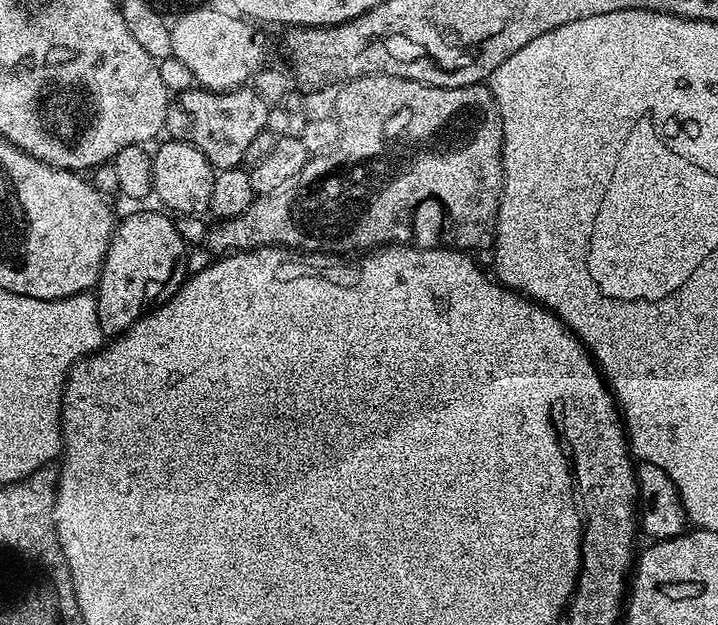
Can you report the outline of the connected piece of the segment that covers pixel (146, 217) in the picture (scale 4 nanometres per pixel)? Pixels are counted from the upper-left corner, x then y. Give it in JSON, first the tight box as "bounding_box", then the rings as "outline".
{"bounding_box":[94,212,186,337],"outline":[[[136,212],[125,220],[123,217],[112,234],[112,241],[100,271],[100,282],[94,292],[98,322],[105,337],[123,336],[146,310],[157,302],[169,300],[186,279],[185,240],[180,237],[173,217],[160,212]]]}

